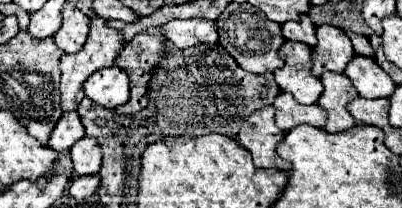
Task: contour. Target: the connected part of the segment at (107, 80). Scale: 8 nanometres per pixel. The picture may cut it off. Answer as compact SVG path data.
M105 67L95 71L85 83L83 91L89 99L103 107L119 107L130 97L130 81L127 73L119 67Z

